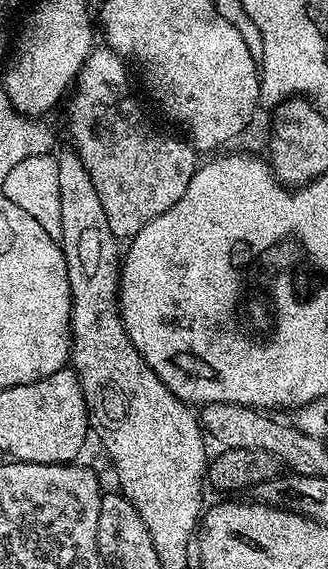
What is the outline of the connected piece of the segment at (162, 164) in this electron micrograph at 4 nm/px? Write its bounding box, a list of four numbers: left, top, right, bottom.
[66,46,200,238]

